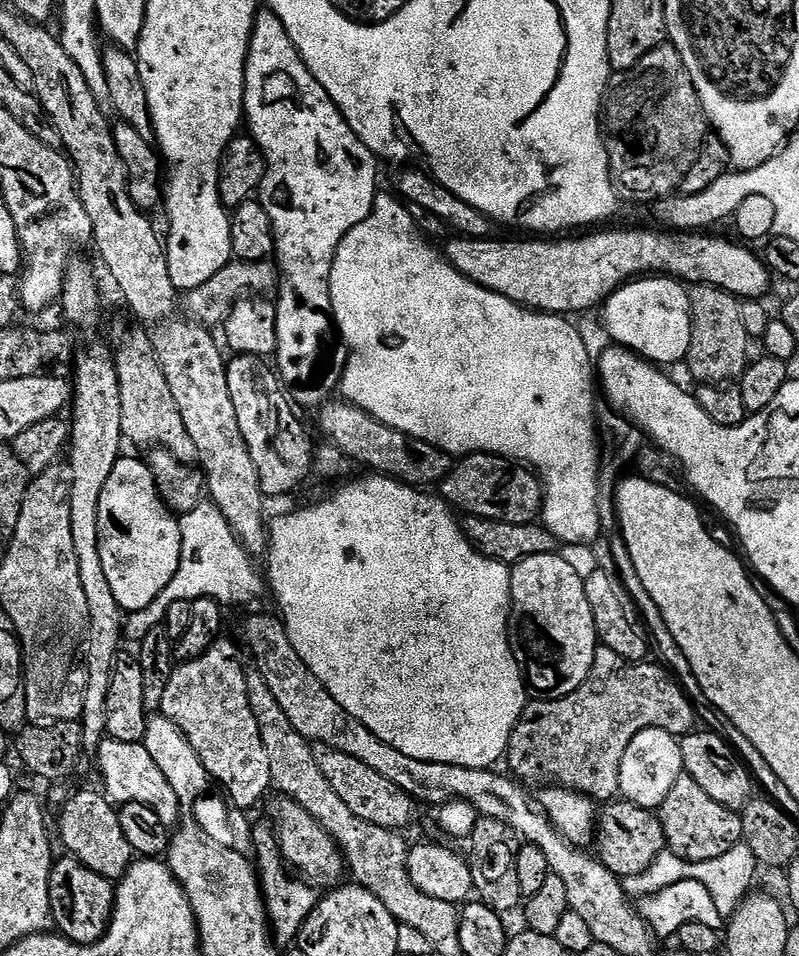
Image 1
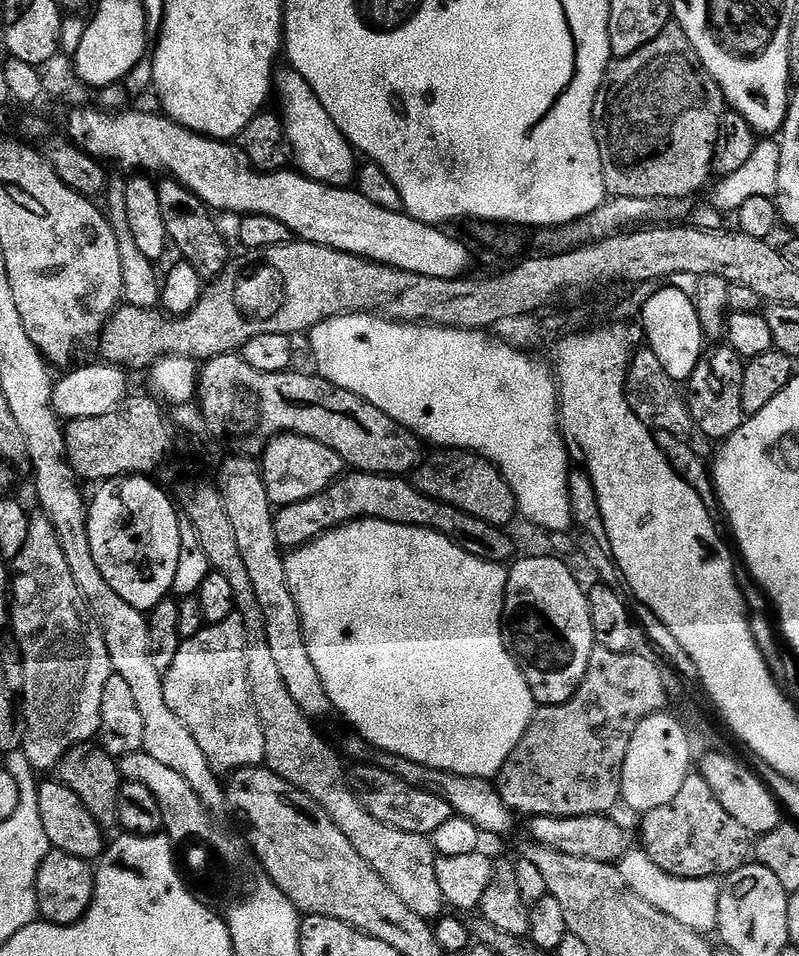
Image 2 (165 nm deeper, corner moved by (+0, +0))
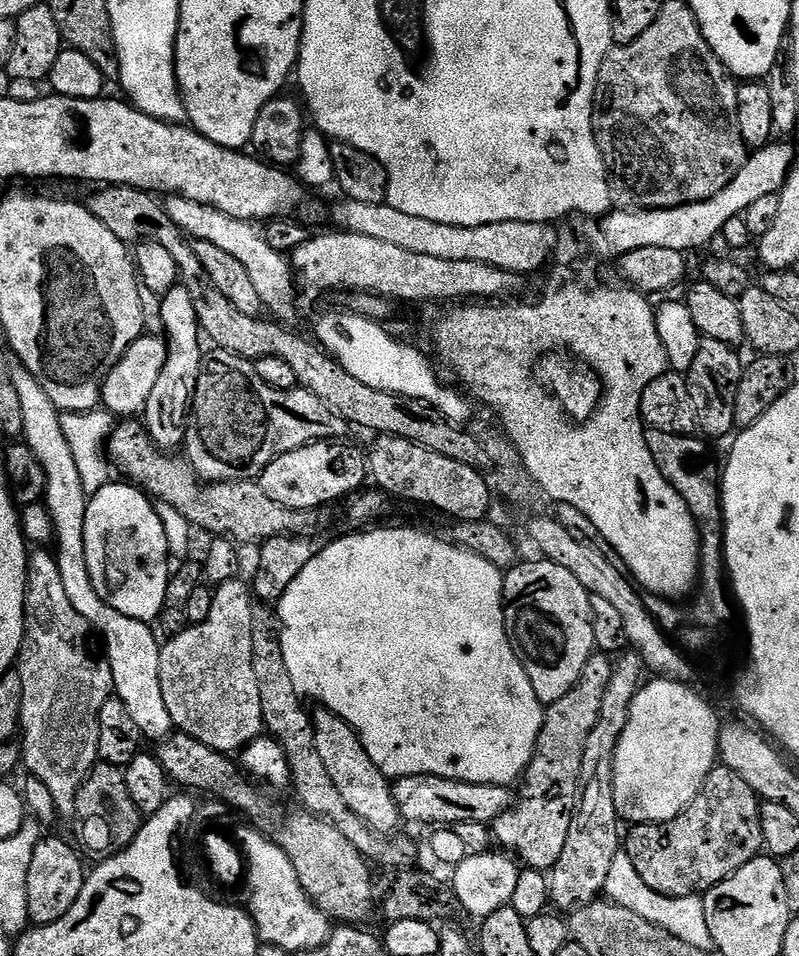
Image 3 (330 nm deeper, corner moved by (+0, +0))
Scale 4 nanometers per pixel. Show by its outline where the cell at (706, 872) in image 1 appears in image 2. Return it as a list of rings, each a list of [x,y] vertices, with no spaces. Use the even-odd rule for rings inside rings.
[[[633,846],[618,862],[618,867],[626,886],[638,898],[650,902],[662,914],[674,918],[674,922],[682,922],[690,930],[701,934],[715,933],[718,922],[718,898],[720,897],[721,881],[716,878],[678,878],[666,874],[644,853],[644,849]]]

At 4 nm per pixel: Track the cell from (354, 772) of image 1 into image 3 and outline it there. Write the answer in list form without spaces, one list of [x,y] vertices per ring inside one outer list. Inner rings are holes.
[[[401,776],[392,784],[394,802],[400,811],[401,821],[412,824],[455,826],[474,822],[491,825],[507,808],[513,807],[514,796],[503,784],[467,784],[437,776]]]

